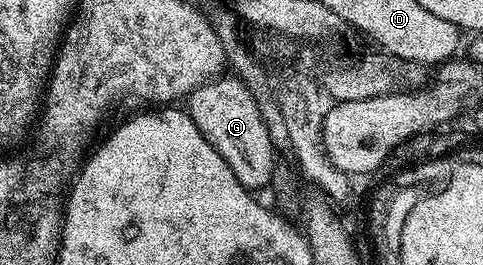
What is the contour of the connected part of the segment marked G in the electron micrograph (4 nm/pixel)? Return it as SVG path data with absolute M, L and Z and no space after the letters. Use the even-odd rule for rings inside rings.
M237 74L219 75L202 84L188 97L188 111L192 122L208 138L208 142L228 162L232 174L240 178L243 186L251 190L265 189L272 178L276 163L274 139L260 114L258 100L250 92L245 81Z

